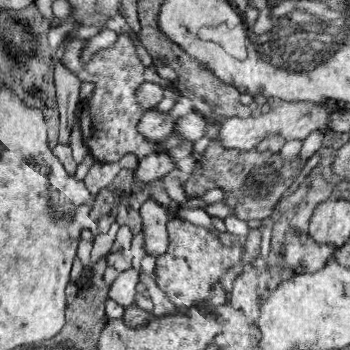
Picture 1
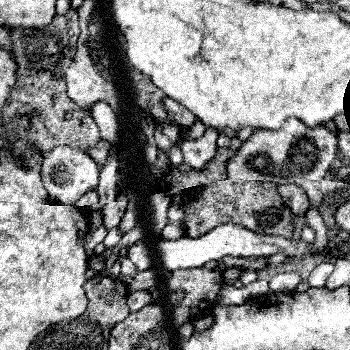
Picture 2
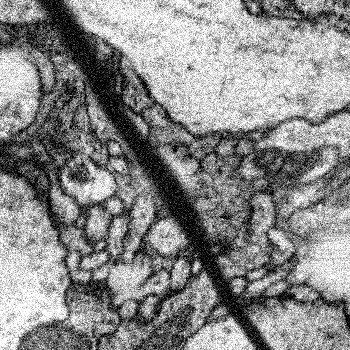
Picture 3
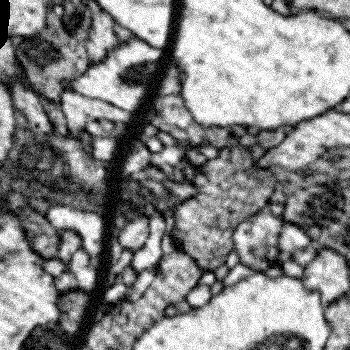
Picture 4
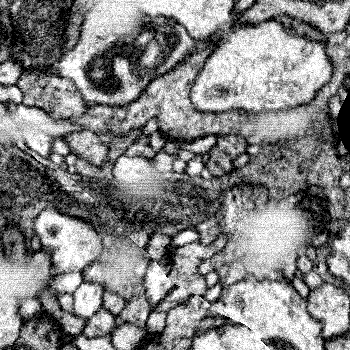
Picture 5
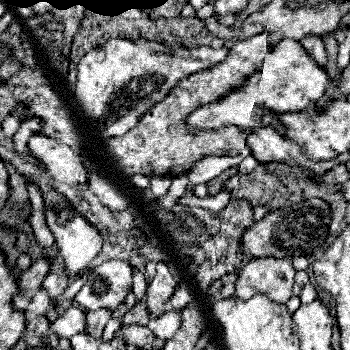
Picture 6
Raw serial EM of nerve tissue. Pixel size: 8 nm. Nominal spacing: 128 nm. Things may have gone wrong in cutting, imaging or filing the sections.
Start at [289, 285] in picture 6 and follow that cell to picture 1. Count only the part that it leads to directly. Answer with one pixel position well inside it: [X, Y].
[274, 144]

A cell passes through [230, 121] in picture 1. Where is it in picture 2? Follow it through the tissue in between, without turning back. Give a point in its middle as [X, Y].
[287, 160]

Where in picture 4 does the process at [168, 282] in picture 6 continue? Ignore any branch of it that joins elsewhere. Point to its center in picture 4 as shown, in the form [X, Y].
[134, 239]

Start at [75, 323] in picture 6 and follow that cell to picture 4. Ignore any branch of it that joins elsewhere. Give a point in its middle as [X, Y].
[116, 292]

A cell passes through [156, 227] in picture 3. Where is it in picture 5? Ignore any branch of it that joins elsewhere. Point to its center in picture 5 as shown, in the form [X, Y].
[71, 245]

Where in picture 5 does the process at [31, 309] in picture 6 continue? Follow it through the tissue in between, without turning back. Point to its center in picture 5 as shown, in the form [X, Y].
[29, 309]

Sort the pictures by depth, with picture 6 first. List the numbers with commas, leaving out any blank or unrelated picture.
6, 5, 4, 3, 2, 1

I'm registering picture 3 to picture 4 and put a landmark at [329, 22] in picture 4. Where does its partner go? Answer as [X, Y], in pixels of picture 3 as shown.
[308, 34]

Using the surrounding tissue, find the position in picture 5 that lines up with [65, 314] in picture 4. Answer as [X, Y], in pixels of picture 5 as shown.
[36, 329]

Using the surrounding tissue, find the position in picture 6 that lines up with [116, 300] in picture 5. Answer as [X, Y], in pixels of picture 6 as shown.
[129, 279]

